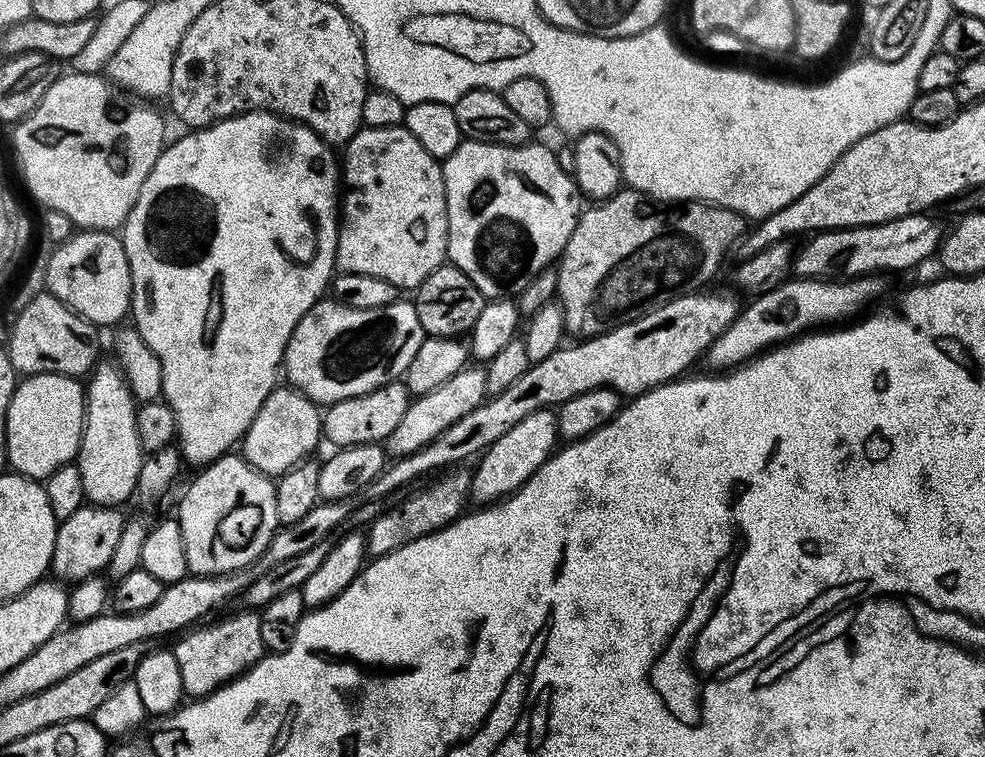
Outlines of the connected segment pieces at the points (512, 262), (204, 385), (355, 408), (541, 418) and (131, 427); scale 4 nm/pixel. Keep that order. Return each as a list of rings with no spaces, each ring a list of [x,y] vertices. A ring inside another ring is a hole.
[[[465,139],[443,161],[448,211],[447,259],[488,300],[519,297],[520,291],[544,268],[555,265],[564,252],[582,211],[582,197],[571,172],[558,166],[555,151],[544,144],[487,144]]]
[[[241,112],[239,116],[228,116],[224,120],[218,120],[215,124],[211,124],[208,128],[197,128],[188,130],[183,133],[185,136],[181,140],[176,140],[167,145],[161,152],[158,162],[154,162],[154,170],[150,170],[150,174],[146,178],[146,182],[142,182],[142,190],[138,194],[138,202],[134,202],[134,210],[130,210],[130,214],[126,218],[122,229],[122,239],[124,241],[124,249],[126,250],[126,258],[130,262],[130,278],[132,279],[132,306],[130,309],[130,320],[134,325],[136,333],[146,342],[146,346],[150,346],[150,350],[154,350],[154,354],[158,358],[158,362],[162,366],[162,399],[165,404],[170,406],[170,410],[174,410],[176,415],[176,434],[178,437],[178,447],[180,455],[185,461],[188,460],[195,466],[207,466],[214,460],[220,459],[221,456],[231,453],[232,448],[243,441],[246,430],[250,426],[250,422],[254,422],[254,414],[258,414],[258,410],[262,410],[262,402],[266,402],[266,398],[271,394],[272,389],[277,387],[279,377],[282,372],[284,362],[284,351],[290,342],[290,334],[294,334],[294,326],[298,326],[298,322],[302,322],[302,318],[315,304],[320,303],[322,297],[329,291],[332,283],[332,277],[337,271],[336,266],[336,233],[338,231],[338,185],[341,183],[342,176],[338,171],[338,156],[333,149],[325,142],[322,137],[314,130],[310,130],[304,124],[300,124],[297,120],[290,120],[287,116],[277,116],[274,112]]]
[[[393,382],[370,394],[358,394],[358,398],[342,398],[342,402],[327,405],[322,412],[322,436],[332,443],[333,449],[362,446],[363,444],[383,445],[390,434],[394,434],[402,414],[406,414],[410,403],[408,387],[403,382]]]
[[[543,408],[522,418],[518,426],[502,434],[502,438],[498,438],[498,442],[494,442],[494,446],[490,446],[487,452],[479,457],[480,465],[472,472],[471,499],[476,499],[477,505],[487,506],[511,496],[548,461],[557,444],[556,417],[552,408]]]
[[[97,363],[87,381],[84,433],[80,452],[74,461],[82,474],[85,501],[89,504],[100,504],[104,508],[124,506],[128,499],[133,499],[138,470],[142,470],[146,455],[144,447],[140,445],[136,425],[138,401],[128,389],[123,368],[119,363],[111,363]]]

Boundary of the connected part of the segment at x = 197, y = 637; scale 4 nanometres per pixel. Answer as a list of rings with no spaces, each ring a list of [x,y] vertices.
[[[243,611],[237,616],[230,617],[229,620],[222,621],[221,624],[212,624],[209,628],[200,626],[195,630],[185,631],[175,641],[177,644],[171,651],[174,658],[178,658],[178,671],[182,674],[185,697],[199,698],[210,695],[223,684],[229,684],[237,676],[248,671],[252,665],[258,663],[261,656],[265,655],[260,612]]]

